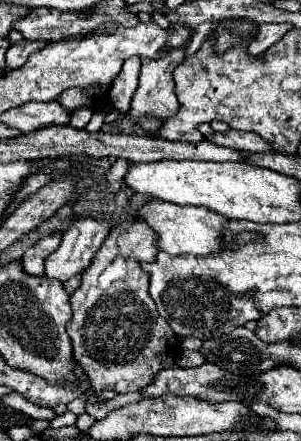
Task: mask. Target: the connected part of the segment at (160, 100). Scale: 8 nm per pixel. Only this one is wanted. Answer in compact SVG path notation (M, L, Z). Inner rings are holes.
M185 46L181 50L171 50L167 56L157 60L141 60L139 86L131 100L129 118L137 126L139 118L153 116L167 120L177 114L179 102L173 94L173 68L185 58Z

